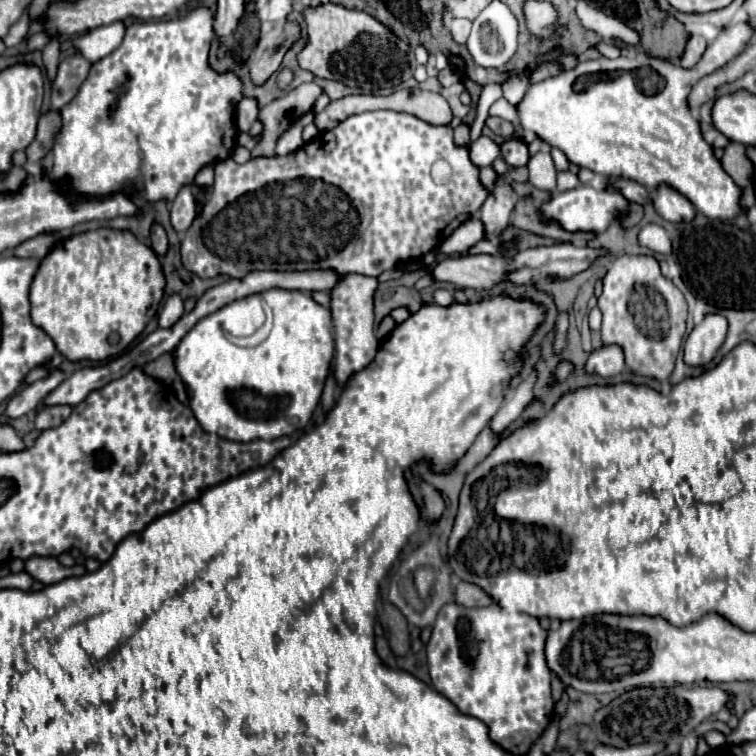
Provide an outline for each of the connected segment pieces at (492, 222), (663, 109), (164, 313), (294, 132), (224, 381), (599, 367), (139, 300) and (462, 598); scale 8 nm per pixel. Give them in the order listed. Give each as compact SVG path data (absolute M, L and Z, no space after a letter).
M497 176L495 188L489 192L485 204L479 210L479 218L487 230L487 240L495 238L499 232L505 230L505 226L509 224L509 214L513 206L515 206L515 200L513 200L511 184L505 180L505 176Z
M747 22L729 24L719 32L715 42L711 42L701 56L701 62L693 66L693 70L685 70L679 64L673 64L663 58L643 58L643 60L627 60L627 58L599 58L589 62L579 62L579 66L571 72L563 72L555 78L547 78L539 84L531 84L523 102L517 106L521 114L521 126L529 132L541 136L549 146L561 148L567 158L583 168L593 170L599 176L621 176L635 180L643 186L655 188L659 184L669 184L685 198L693 202L697 212L705 214L713 220L731 220L741 212L739 186L731 180L731 176L721 168L721 162L713 156L709 144L703 140L699 122L691 116L687 108L687 94L693 84L703 76L723 68L735 56L743 52L753 32Z
M177 294L167 296L165 302L163 302L163 308L161 308L161 312L159 312L159 326L161 326L161 328L169 328L169 326L173 326L181 316L183 316L183 300L181 300L181 296L177 296Z
M307 112L303 114L299 120L295 120L279 138L277 142L277 154L279 156L285 156L285 154L293 154L295 150L299 150L303 146L303 140L301 140L301 132L307 124L313 122L313 112Z
M273 288L263 292L261 296L273 310L273 330L269 338L259 346L255 348L235 346L233 342L229 342L221 324L215 322L213 316L209 316L199 320L173 352L177 372L181 374L187 386L189 402L197 422L205 432L215 432L221 438L233 442L249 442L257 438L273 440L279 436L293 434L295 430L301 430L309 422L321 398L323 382L329 374L333 358L331 314L327 308L317 304L309 294L297 290L291 292Z
M603 346L601 350L591 352L587 360L587 372L595 372L603 378L615 376L625 368L625 354L621 346Z
M103 226L95 232L77 232L65 240L57 240L51 252L39 262L31 282L31 320L35 326L43 328L53 338L57 350L73 362L119 356L143 332L163 298L165 278L157 260L155 252L129 230L111 230Z
M461 582L455 586L455 602L459 606L489 606L493 600L479 588L469 582Z

